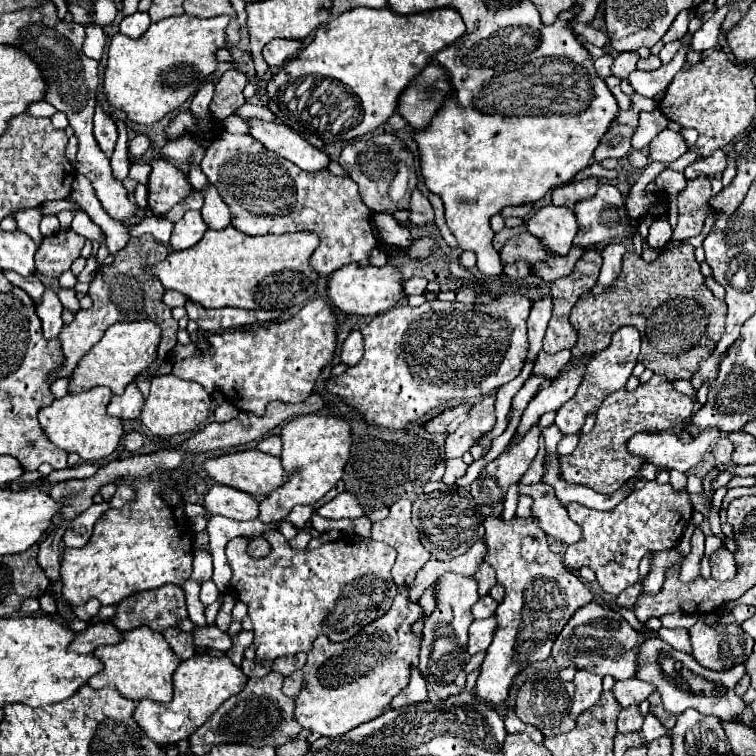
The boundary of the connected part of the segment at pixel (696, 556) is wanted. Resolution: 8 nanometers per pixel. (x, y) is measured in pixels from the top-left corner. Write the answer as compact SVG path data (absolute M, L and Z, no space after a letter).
M700 527L694 531L692 535L692 549L690 553L684 557L682 565L680 565L680 581L682 583L692 583L700 577L700 561L704 557L704 535L700 531Z

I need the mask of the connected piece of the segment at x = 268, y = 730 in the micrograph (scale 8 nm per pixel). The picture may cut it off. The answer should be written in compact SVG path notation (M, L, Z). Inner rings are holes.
M270 671L262 679L248 679L244 689L232 695L224 705L210 715L210 719L190 735L190 747L194 755L206 755L218 743L248 743L254 747L280 747L292 741L302 727L294 717L294 699L286 697L280 687L284 677L276 671Z

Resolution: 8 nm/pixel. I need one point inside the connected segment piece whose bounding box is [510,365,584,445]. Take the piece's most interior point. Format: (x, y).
(551, 398)

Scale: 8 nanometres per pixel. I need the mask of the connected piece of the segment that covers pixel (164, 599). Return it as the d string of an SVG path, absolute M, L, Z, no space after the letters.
M162 585L144 593L136 593L118 603L116 627L120 631L146 625L154 631L178 627L180 621L188 619L186 597L178 585Z

